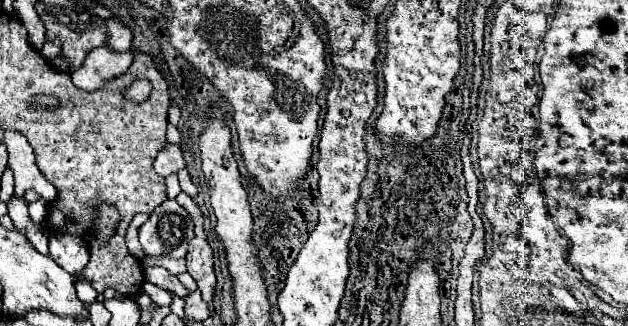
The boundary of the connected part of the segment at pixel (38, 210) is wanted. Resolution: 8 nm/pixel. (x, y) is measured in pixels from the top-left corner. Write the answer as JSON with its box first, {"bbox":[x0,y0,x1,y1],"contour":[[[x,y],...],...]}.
{"bbox":[29,200,49,222],"contour":[[[45,200],[31,202],[31,204],[29,204],[29,212],[31,212],[33,222],[41,222],[41,220],[47,218],[47,214],[49,214],[49,204],[47,204]]]}

